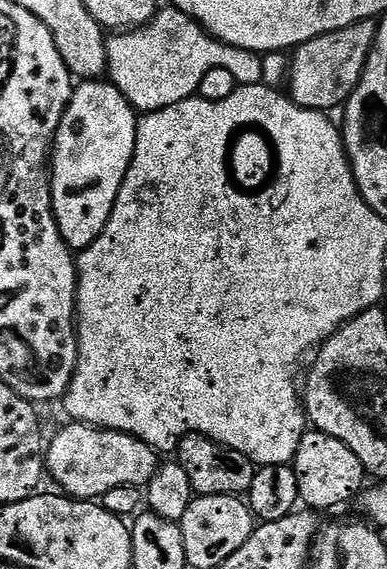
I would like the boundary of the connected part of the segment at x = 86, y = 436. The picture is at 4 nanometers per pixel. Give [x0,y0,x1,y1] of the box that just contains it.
[45,422,161,501]

